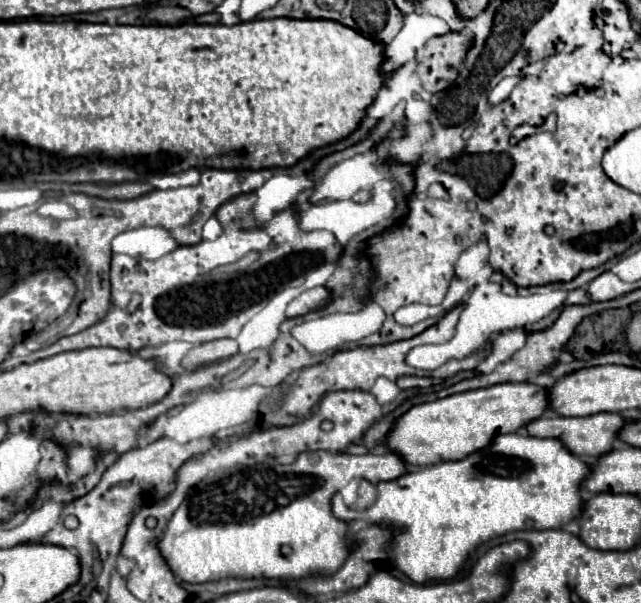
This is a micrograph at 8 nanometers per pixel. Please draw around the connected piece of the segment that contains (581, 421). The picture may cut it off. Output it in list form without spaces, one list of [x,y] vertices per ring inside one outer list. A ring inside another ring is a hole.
[[[547,410],[538,419],[526,423],[524,431],[532,437],[548,437],[548,439],[560,439],[564,447],[584,459],[594,459],[598,455],[604,455],[610,451],[612,443],[616,441],[616,431],[622,427],[624,419],[614,413],[596,413],[587,417],[564,417],[553,411]]]

